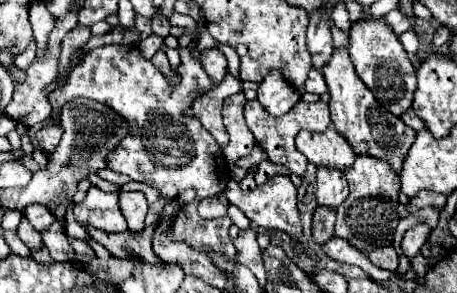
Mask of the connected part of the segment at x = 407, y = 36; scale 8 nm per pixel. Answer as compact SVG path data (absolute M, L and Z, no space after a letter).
M413 29L401 33L401 35L399 35L399 41L401 41L401 45L405 47L405 51L407 51L409 57L413 57L413 53L417 53L417 49L413 47L413 45L415 45L415 31L413 31Z

